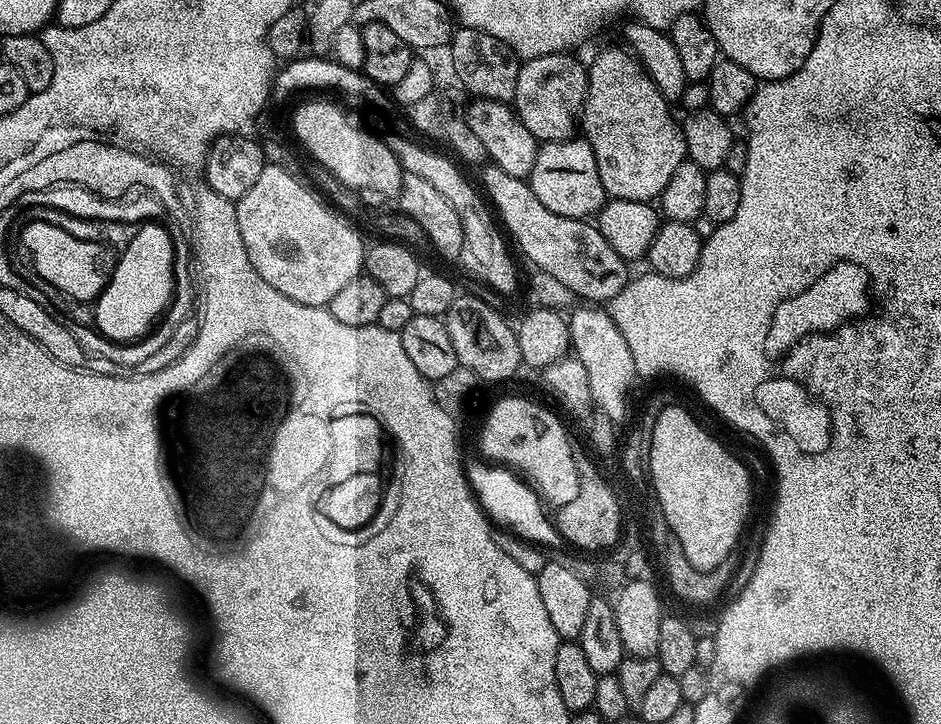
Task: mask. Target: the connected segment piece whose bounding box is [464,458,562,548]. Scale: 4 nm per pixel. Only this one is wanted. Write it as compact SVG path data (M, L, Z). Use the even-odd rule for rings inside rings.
M480 458L465 461L465 476L486 516L497 525L522 537L528 543L539 547L561 545L560 532L551 517L546 516L546 508L535 489L517 473L503 466L493 465Z

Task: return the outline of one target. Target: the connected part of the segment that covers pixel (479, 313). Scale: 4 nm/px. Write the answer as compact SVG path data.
M457 295L456 300L443 317L446 330L450 332L450 342L454 342L454 354L459 367L474 370L481 380L508 380L522 368L517 329L504 321L504 316L496 308L491 308L476 296Z

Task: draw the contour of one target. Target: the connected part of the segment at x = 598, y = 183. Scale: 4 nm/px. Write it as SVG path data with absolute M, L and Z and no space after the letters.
M583 138L571 140L549 140L536 150L534 170L530 183L538 202L562 218L588 220L604 209L606 193L602 178L598 178L598 162L590 142Z

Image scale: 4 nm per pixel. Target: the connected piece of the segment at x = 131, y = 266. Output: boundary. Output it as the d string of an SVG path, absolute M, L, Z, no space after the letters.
M141 223L137 233L127 241L126 264L120 264L124 272L116 272L112 288L108 288L104 304L100 304L99 340L116 348L138 347L144 350L156 335L164 332L167 314L172 311L178 295L177 275L190 272L187 265L174 264L174 258L182 257L184 252L174 246L173 228L164 229L160 224L150 223Z

